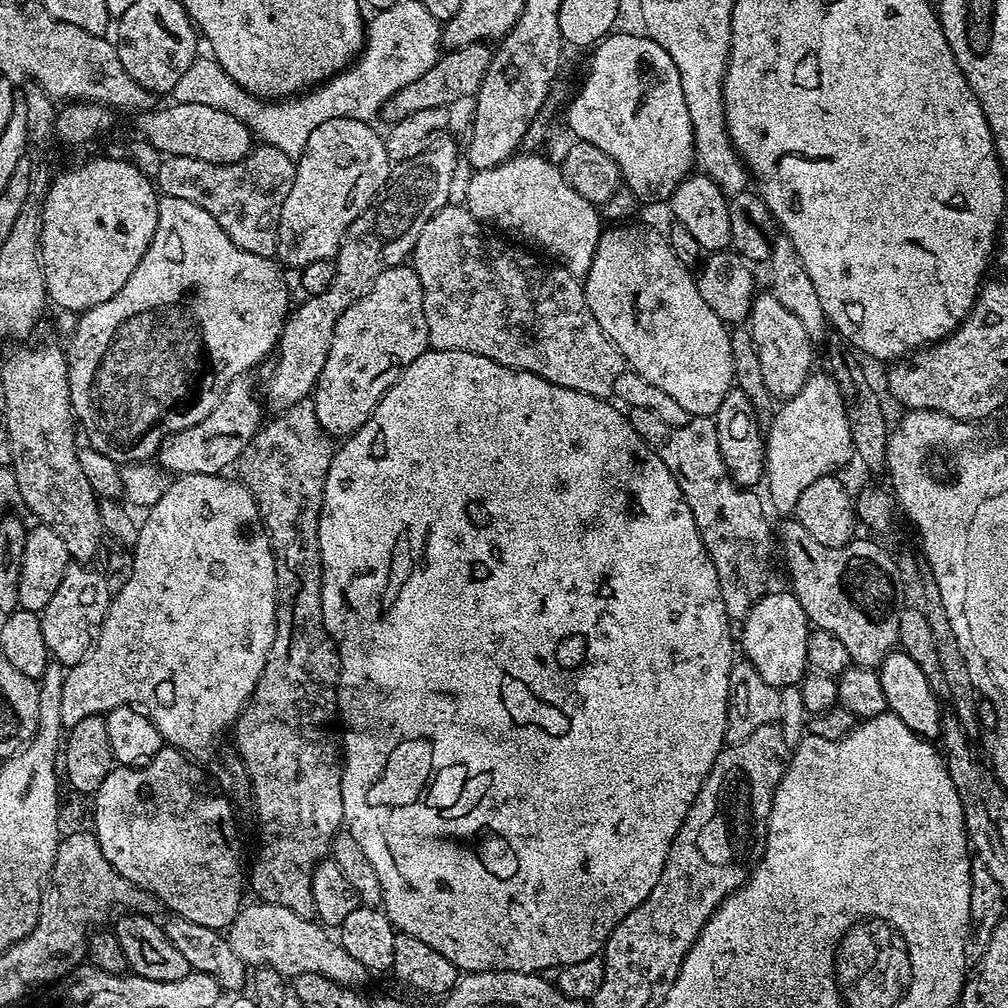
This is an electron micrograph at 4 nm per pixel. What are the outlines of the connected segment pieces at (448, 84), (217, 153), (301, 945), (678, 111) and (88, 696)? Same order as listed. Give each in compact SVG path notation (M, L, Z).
M485 43L471 44L468 47L456 48L443 53L438 59L436 64L430 67L424 75L414 80L414 82L408 84L407 87L402 88L399 92L392 95L392 97L382 105L380 111L381 119L385 119L388 124L393 124L401 121L402 118L409 117L412 113L417 113L420 110L445 108L451 107L452 104L464 99L471 99L479 89L485 80L487 79L486 72L490 66L492 56L487 49L488 46Z
M175 102L169 103L169 108L163 106L155 110L141 112L135 117L136 128L148 144L156 147L165 157L185 156L186 158L202 158L202 162L215 164L229 164L238 162L248 155L254 147L254 135L243 122L234 118L233 114L224 113L222 110L202 105L184 105Z
M263 902L245 903L226 929L226 935L234 954L242 958L245 966L273 968L285 978L298 974L317 972L349 986L360 986L366 977L366 969L341 946L339 939L327 936L325 929L315 919L294 914L286 906Z
M617 31L615 34L605 36L599 44L591 49L590 55L592 57L588 60L588 73L585 74L584 81L581 82L580 89L576 92L576 97L568 104L569 130L567 129L567 131L577 141L584 140L586 143L592 143L594 146L598 146L599 150L602 150L603 153L608 154L619 166L620 178L626 185L627 191L631 192L637 201L664 200L664 202L668 202L671 201L677 186L693 171L696 159L694 130L690 126L690 110L686 110L686 98L682 98L682 82L678 78L678 66L674 66L670 54L666 54L666 50L662 50L662 46L658 46L658 42L654 42L646 34L631 36L628 32L619 32Z
M210 474L177 475L168 485L168 489L158 498L153 508L147 509L148 516L139 525L140 533L136 547L130 552L128 577L120 589L108 601L108 613L100 627L100 633L92 648L82 662L71 665L64 673L62 686L62 722L65 729L70 729L82 718L107 714L115 708L131 706L140 709L149 716L154 726L162 734L165 745L177 748L189 758L208 756L220 744L224 731L235 725L241 708L248 703L254 686L268 661L268 651L272 648L276 629L272 627L272 613L276 611L276 559L272 553L272 544L268 541L264 525L260 523L260 511L256 508L256 498L235 479L227 480L227 475Z

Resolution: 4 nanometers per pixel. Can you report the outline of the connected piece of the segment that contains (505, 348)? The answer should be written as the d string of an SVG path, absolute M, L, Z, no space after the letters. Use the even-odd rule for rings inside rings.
M445 206L433 214L430 222L426 222L426 226L422 226L422 234L418 234L418 242L412 248L410 264L418 274L418 282L422 282L422 302L424 303L426 326L428 327L429 349L473 352L482 358L490 358L507 368L515 368L517 372L532 372L535 376L540 376L558 386L566 386L570 390L582 390L586 394L601 398L611 397L614 382L618 382L618 374L626 371L624 356L616 349L612 339L602 330L602 326L598 326L594 314L590 314L590 306L584 297L583 283L575 274L568 272L559 263L547 262L548 264L543 264L538 257L531 256L527 252L527 250L529 251L527 247L515 248L512 244L503 244L498 237L491 236L484 230L486 230L485 225L479 220L475 220L467 207Z

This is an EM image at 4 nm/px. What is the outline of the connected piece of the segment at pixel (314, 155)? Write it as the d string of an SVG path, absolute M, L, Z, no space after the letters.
M335 118L324 122L311 134L304 152L296 160L294 186L290 186L286 202L282 202L276 243L276 256L281 265L289 264L293 270L299 270L310 266L310 262L332 260L354 218L358 218L375 201L380 189L388 181L390 161L384 136L376 133L372 126L366 120Z

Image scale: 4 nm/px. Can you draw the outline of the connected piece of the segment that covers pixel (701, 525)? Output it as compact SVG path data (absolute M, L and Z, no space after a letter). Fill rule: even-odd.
M628 408L626 415L630 426L634 426L650 450L654 450L654 454L666 462L666 470L674 474L674 482L678 482L682 498L686 498L686 506L690 506L690 514L694 514L698 534L710 554L710 562L714 562L714 570L718 570L718 590L722 590L722 602L726 606L728 619L732 622L743 621L748 611L770 588L768 567L772 564L772 552L774 556L774 528L768 525L768 516L764 513L765 501L760 501L753 489L740 488L734 478L730 478L726 462L722 462L722 452L718 450L718 432L713 417L694 416L688 419L686 426L666 426L666 422L662 422L662 418L651 410Z

